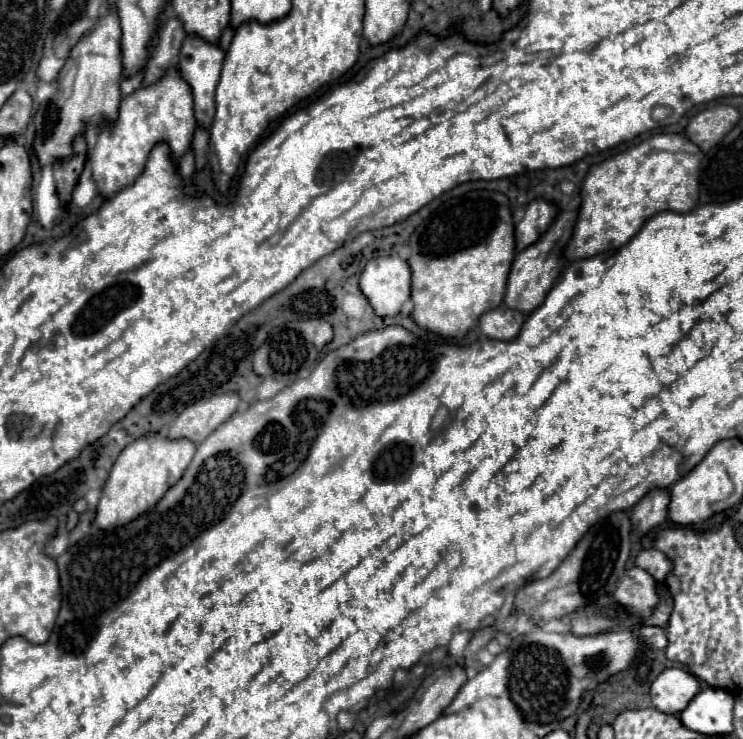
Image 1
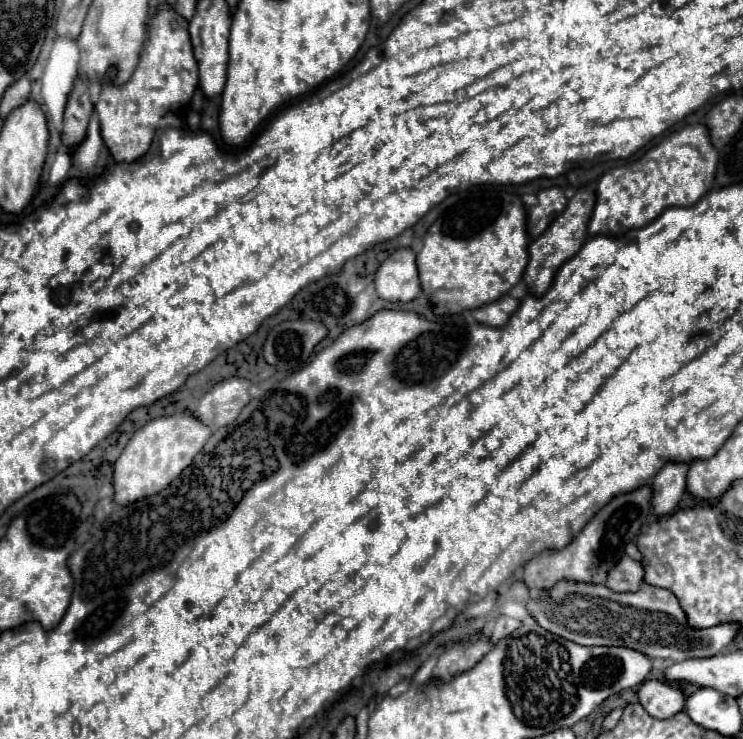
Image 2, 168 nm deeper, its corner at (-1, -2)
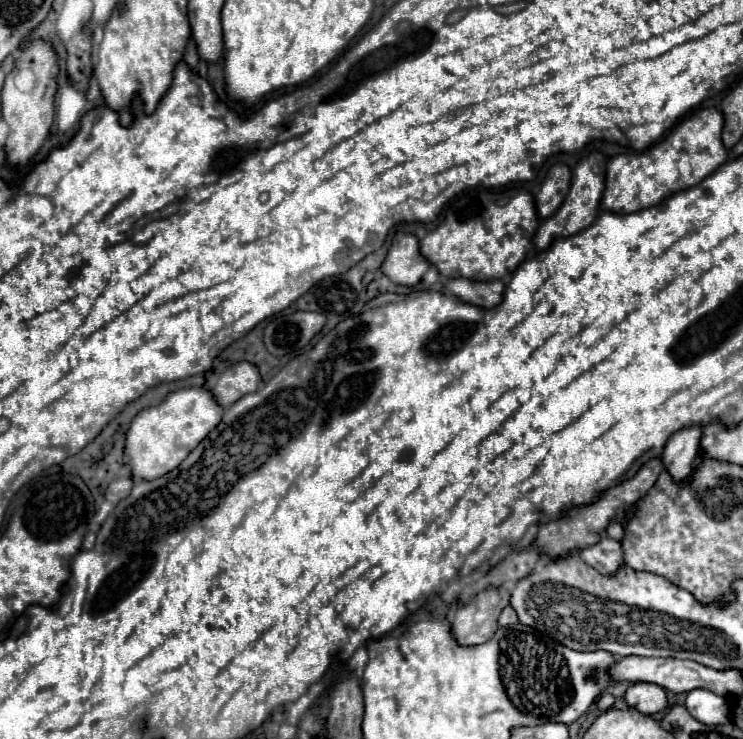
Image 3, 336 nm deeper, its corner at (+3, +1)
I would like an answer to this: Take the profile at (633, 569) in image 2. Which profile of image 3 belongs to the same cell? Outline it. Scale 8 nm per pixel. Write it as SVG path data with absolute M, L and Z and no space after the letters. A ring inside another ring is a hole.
M606 535L600 539L600 543L582 549L578 555L602 575L614 575L620 567L624 567L622 545Z

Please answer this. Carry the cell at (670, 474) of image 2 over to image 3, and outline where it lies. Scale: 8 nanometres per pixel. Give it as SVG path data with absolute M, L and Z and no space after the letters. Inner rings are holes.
M688 427L670 437L664 447L662 463L664 469L670 473L672 481L684 481L694 467L698 457L698 441L700 441L700 427Z

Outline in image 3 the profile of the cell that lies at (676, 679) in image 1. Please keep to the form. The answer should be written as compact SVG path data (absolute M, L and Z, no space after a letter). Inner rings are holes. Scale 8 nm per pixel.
M654 683L630 685L624 699L630 707L636 707L644 715L654 715L654 713L660 713L668 707L666 691L660 685L654 685Z

